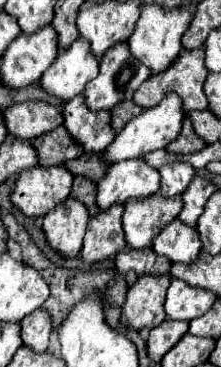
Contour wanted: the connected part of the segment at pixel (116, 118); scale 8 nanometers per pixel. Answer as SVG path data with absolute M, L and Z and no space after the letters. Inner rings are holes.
M123 102L119 106L115 106L115 110L111 110L111 128L115 132L123 130L123 126L137 114L141 114L143 110L139 106L135 106L135 102Z

